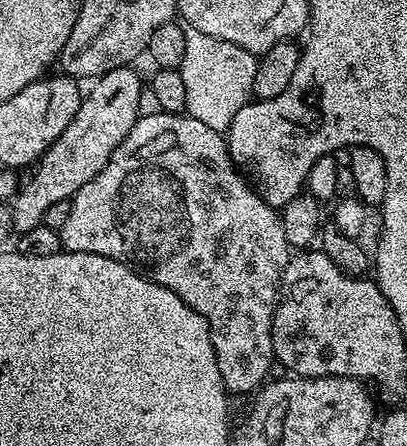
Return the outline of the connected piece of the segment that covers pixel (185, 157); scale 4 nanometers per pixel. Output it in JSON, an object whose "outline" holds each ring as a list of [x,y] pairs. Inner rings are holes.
{"outline":[[[162,111],[150,116],[140,115],[137,117],[135,126],[131,126],[131,132],[145,132],[145,136],[141,136],[141,156],[117,156],[117,160],[113,160],[113,164],[107,162],[107,166],[103,166],[103,170],[99,170],[99,174],[95,174],[97,184],[87,182],[89,188],[86,188],[85,185],[82,187],[85,190],[85,228],[69,228],[69,232],[60,234],[61,247],[66,252],[90,252],[117,260],[120,264],[128,264],[142,276],[174,292],[183,303],[191,306],[191,310],[195,310],[209,323],[209,333],[213,339],[219,374],[225,383],[226,393],[256,393],[257,389],[266,383],[265,375],[268,374],[269,367],[274,367],[275,364],[273,339],[271,338],[273,309],[279,299],[282,289],[281,278],[285,275],[285,267],[288,266],[291,255],[291,247],[285,237],[278,209],[270,206],[256,187],[251,186],[250,181],[239,171],[238,165],[234,164],[232,156],[229,155],[226,137],[220,131],[197,121],[195,117]]]}

